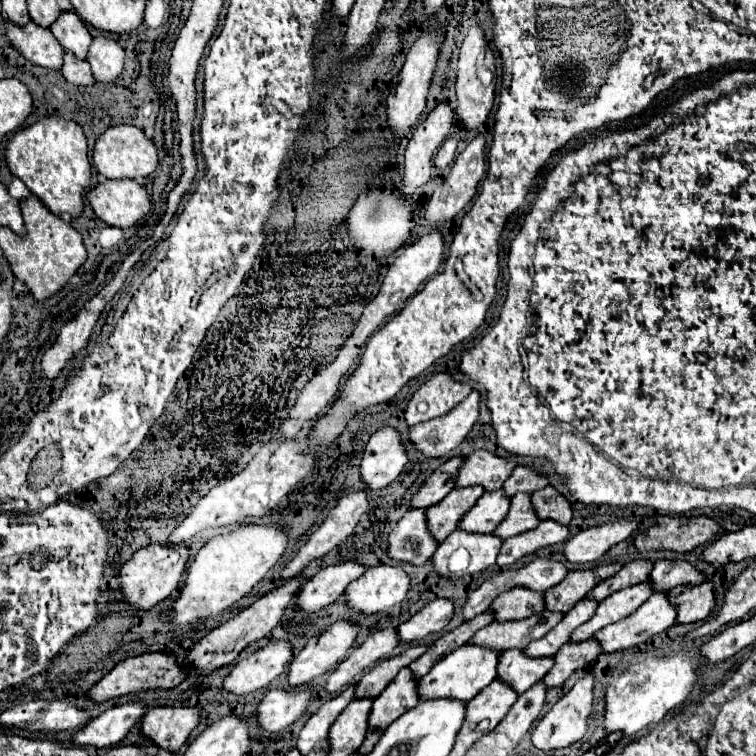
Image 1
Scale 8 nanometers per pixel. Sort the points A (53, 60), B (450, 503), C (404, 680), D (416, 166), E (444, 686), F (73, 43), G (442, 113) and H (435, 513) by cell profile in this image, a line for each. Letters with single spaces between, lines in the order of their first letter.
A
B H
C
D G
E
F

